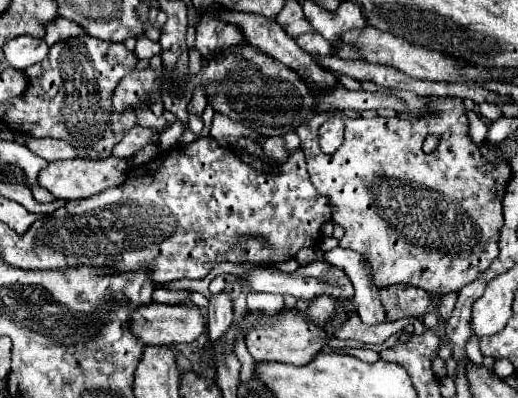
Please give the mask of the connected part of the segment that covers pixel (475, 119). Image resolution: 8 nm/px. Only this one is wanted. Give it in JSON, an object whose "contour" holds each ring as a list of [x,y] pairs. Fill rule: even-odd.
{"contour":[[[467,110],[467,117],[469,121],[469,136],[475,145],[483,145],[485,137],[487,137],[487,125],[483,123],[483,119],[472,110]]]}

